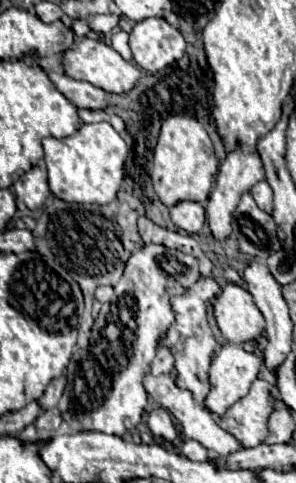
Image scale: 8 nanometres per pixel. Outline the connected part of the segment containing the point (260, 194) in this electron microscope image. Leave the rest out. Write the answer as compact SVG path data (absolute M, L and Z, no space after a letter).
M266 180L258 182L256 186L252 186L252 188L250 188L250 194L252 194L254 202L256 202L264 212L268 212L268 214L272 212L272 188L268 186Z

